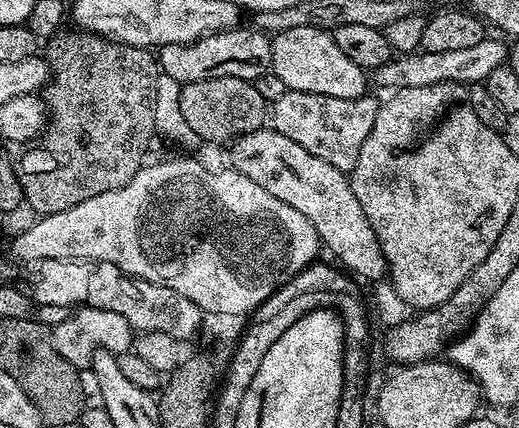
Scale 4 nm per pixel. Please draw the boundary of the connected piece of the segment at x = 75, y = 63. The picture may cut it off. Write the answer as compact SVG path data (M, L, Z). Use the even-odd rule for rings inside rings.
M72 32L48 42L51 80L43 90L48 117L43 142L49 154L45 161L37 161L35 154L25 153L16 162L24 204L30 205L37 215L67 211L75 203L83 203L83 199L123 187L141 170L149 140L155 137L155 83L159 72L156 56L148 48L110 41L99 34Z

